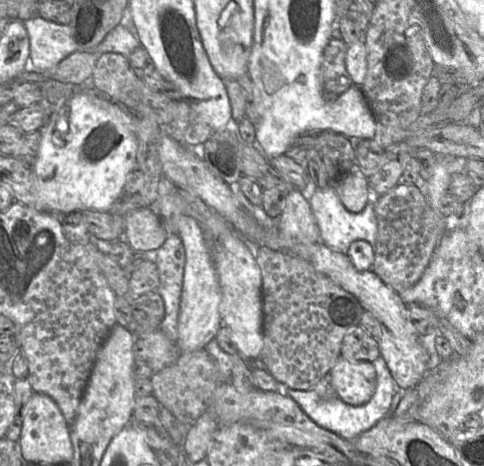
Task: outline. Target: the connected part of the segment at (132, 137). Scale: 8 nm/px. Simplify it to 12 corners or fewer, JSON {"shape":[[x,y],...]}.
{"shape":[[92,86],[53,111],[34,208],[112,213],[136,168],[130,119]]}

